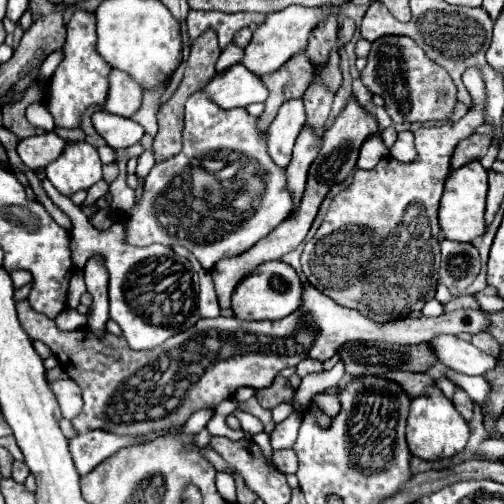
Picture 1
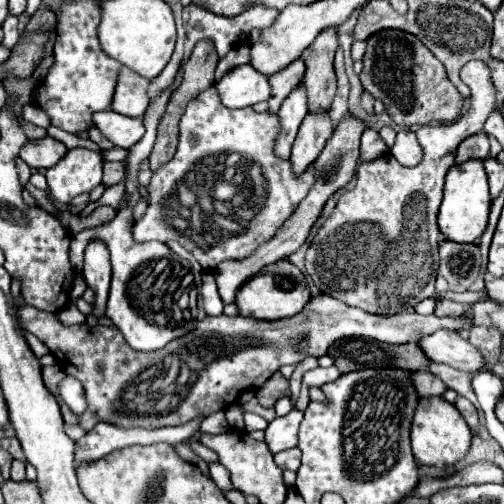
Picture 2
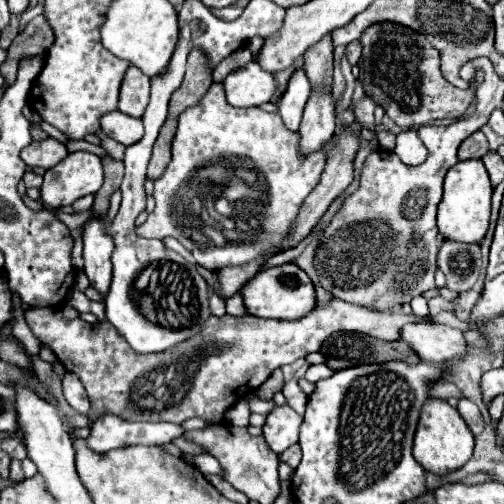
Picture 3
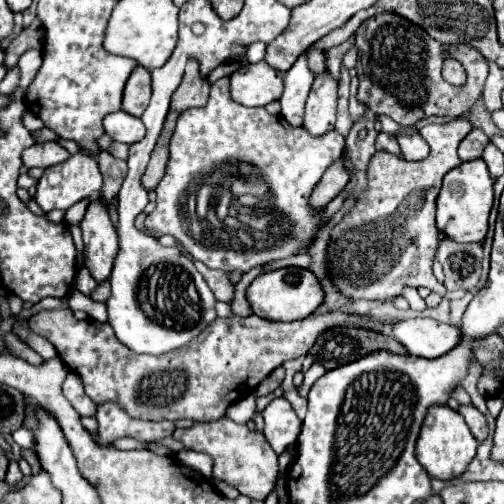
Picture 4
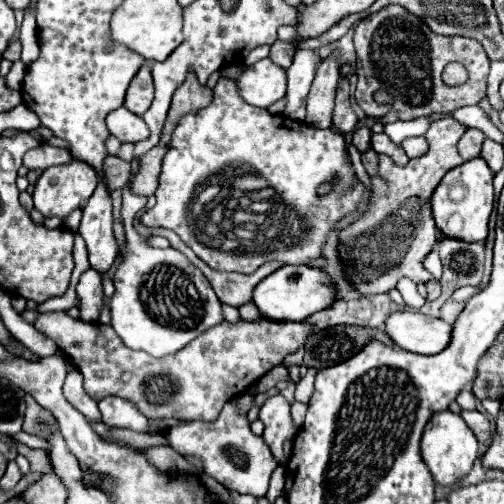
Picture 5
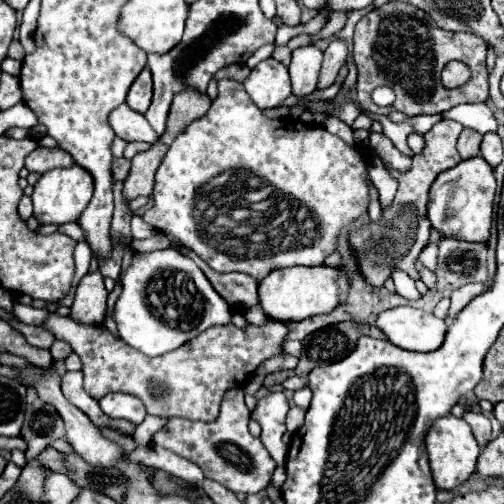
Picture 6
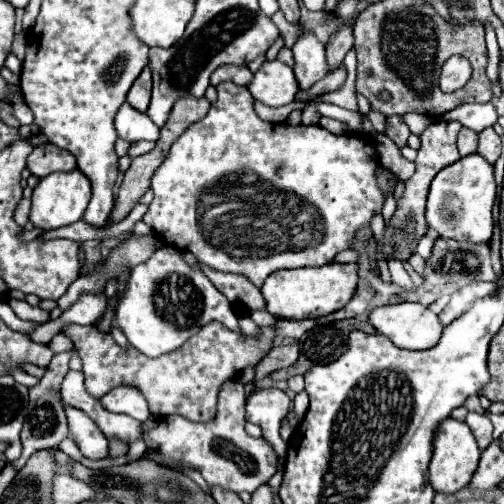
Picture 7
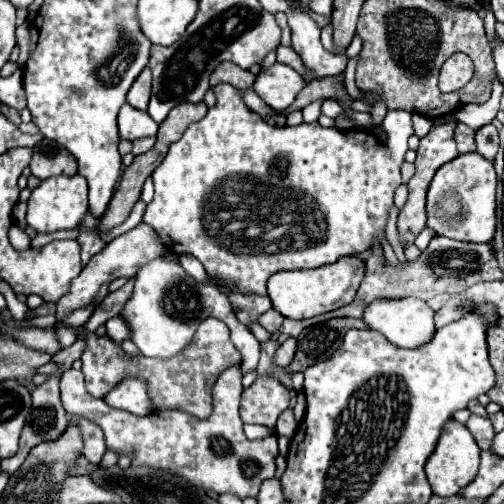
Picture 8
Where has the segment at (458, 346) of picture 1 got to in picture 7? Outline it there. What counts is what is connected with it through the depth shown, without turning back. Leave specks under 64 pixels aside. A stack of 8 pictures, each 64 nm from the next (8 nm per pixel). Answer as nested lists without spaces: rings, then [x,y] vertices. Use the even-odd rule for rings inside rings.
[[[414,302],[376,308],[370,314],[370,324],[404,350],[428,350],[436,346],[444,330],[432,310]]]

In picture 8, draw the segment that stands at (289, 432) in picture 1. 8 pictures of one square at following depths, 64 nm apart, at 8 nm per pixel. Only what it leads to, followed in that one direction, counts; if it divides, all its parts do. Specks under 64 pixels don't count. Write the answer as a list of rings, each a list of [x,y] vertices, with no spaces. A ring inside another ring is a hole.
[[[258,378],[242,394],[240,416],[246,424],[260,424],[274,430],[278,416],[290,406],[290,390],[276,378]]]

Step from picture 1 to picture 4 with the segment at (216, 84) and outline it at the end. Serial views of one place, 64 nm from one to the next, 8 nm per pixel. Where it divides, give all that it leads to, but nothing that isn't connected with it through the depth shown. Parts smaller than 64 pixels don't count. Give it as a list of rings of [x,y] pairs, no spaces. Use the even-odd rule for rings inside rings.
[[[264,62],[246,64],[230,74],[230,96],[242,106],[266,106],[280,98],[282,74]]]

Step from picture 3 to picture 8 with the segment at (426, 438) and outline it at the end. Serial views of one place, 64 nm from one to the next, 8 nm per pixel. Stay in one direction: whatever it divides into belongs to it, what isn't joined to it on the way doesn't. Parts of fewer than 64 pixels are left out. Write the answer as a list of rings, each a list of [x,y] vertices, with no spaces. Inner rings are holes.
[[[448,420],[448,424],[442,426],[442,432],[432,456],[428,458],[426,476],[434,494],[452,496],[452,494],[458,494],[462,488],[466,488],[474,480],[478,472],[478,464],[480,464],[480,448],[476,440],[472,438],[470,430],[456,420]]]

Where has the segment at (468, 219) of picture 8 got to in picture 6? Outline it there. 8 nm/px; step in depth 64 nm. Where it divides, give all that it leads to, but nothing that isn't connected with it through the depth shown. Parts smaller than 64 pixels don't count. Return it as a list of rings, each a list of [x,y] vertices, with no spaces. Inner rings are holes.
[[[476,156],[470,160],[462,160],[454,168],[442,172],[432,184],[428,218],[442,236],[466,242],[486,242],[490,236],[494,190],[496,190],[494,170],[484,158]]]

